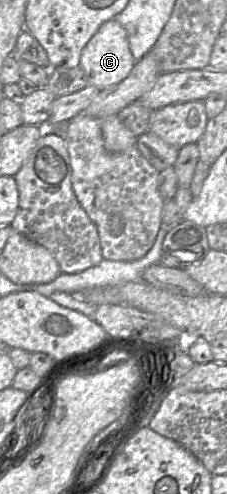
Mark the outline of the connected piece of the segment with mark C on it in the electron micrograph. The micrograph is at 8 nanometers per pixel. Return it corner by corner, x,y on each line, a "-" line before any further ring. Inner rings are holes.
111,19
101,25
83,48
79,66
86,73
88,84
101,91
123,81
133,69
135,62
129,47
127,31
116,19

